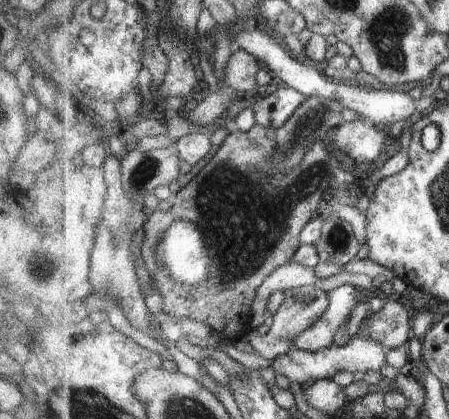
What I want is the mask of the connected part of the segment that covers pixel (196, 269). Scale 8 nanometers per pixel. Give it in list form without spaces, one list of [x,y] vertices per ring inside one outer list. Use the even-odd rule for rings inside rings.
[[[175,220],[158,246],[158,262],[185,284],[204,284],[210,276],[210,254],[194,222]]]

